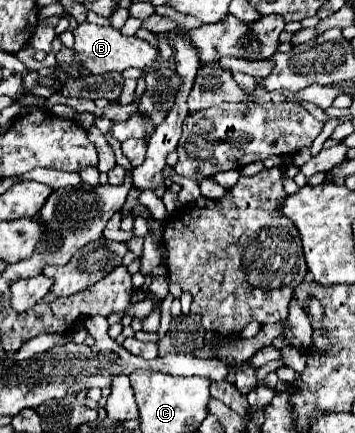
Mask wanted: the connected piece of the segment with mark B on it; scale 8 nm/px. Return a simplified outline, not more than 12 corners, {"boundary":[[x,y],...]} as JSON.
{"boundary":[[80,23],[74,51],[90,73],[146,69],[158,51],[114,27]]}

